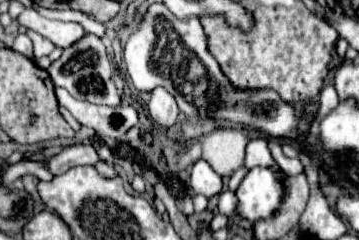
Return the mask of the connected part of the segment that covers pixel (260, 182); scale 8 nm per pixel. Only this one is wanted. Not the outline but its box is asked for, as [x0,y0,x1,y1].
[238,168,284,220]

